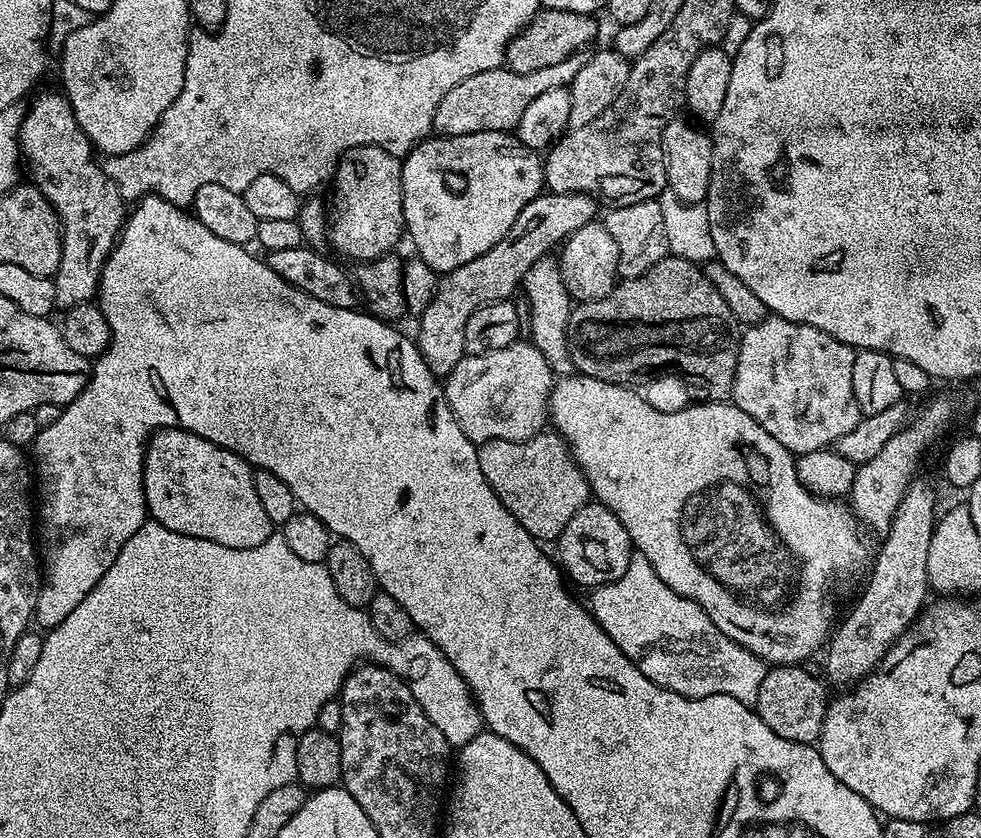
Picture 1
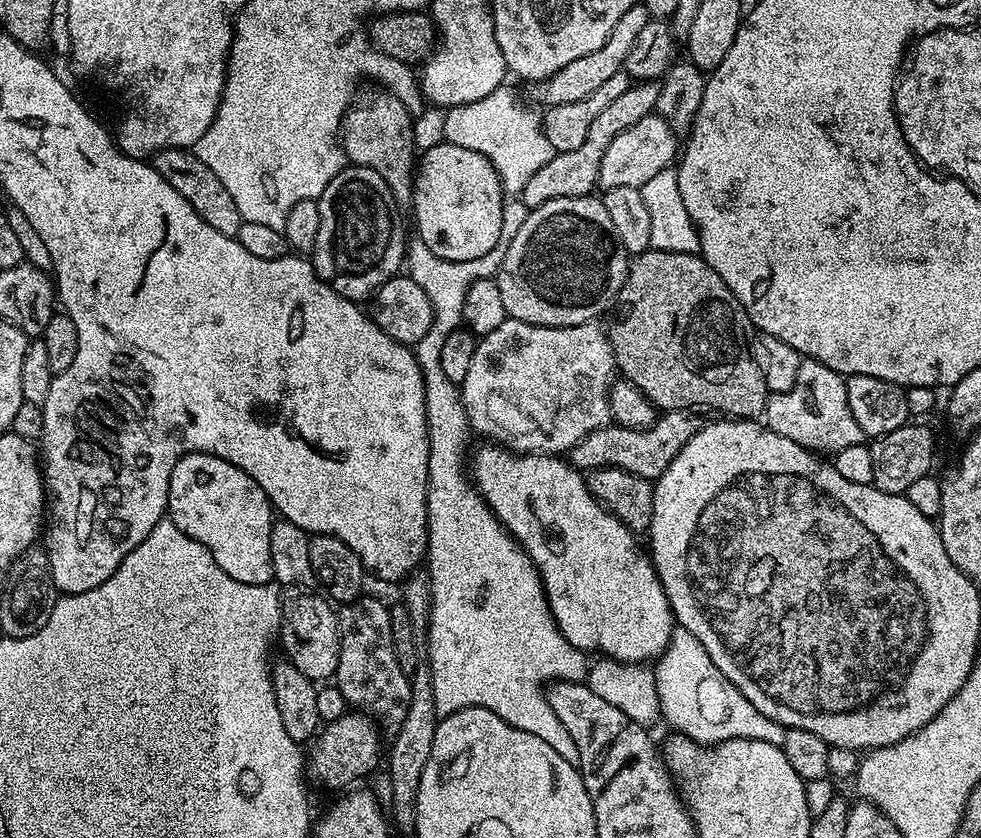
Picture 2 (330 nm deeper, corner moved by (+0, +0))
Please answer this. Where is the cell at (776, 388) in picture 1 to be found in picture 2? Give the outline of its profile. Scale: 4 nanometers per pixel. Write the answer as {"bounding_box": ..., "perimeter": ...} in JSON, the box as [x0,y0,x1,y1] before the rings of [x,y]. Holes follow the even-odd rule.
{"bounding_box":[762,359,865,454],"perimeter":[[[805,359],[798,370],[798,382],[790,390],[769,395],[768,407],[762,413],[767,427],[817,454],[835,454],[846,446],[865,443],[864,432],[850,414],[844,381],[845,377],[822,362]]]}

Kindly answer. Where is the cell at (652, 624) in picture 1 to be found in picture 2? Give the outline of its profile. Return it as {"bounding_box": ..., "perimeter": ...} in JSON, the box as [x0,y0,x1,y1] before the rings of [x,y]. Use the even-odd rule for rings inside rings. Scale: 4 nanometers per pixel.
{"bounding_box":[654,627,785,746],"perimeter":[[[673,627],[670,642],[660,659],[655,661],[654,671],[663,722],[673,724],[676,727],[673,729],[691,740],[705,746],[715,746],[727,740],[757,740],[783,745],[785,728],[766,718],[754,702],[747,700],[742,690],[738,690],[718,666],[714,666],[702,642],[684,628]]]}

